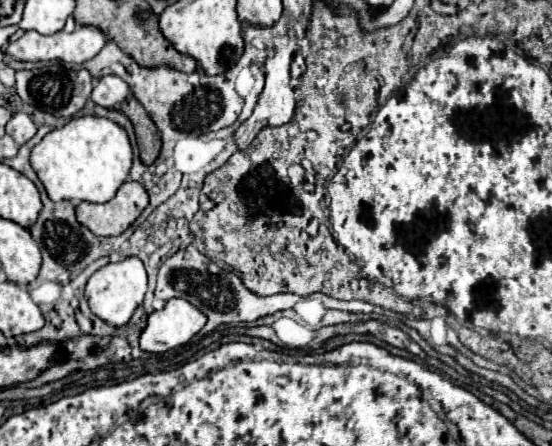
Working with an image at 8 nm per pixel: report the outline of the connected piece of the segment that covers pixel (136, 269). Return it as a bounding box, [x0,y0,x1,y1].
[86,257,146,327]

